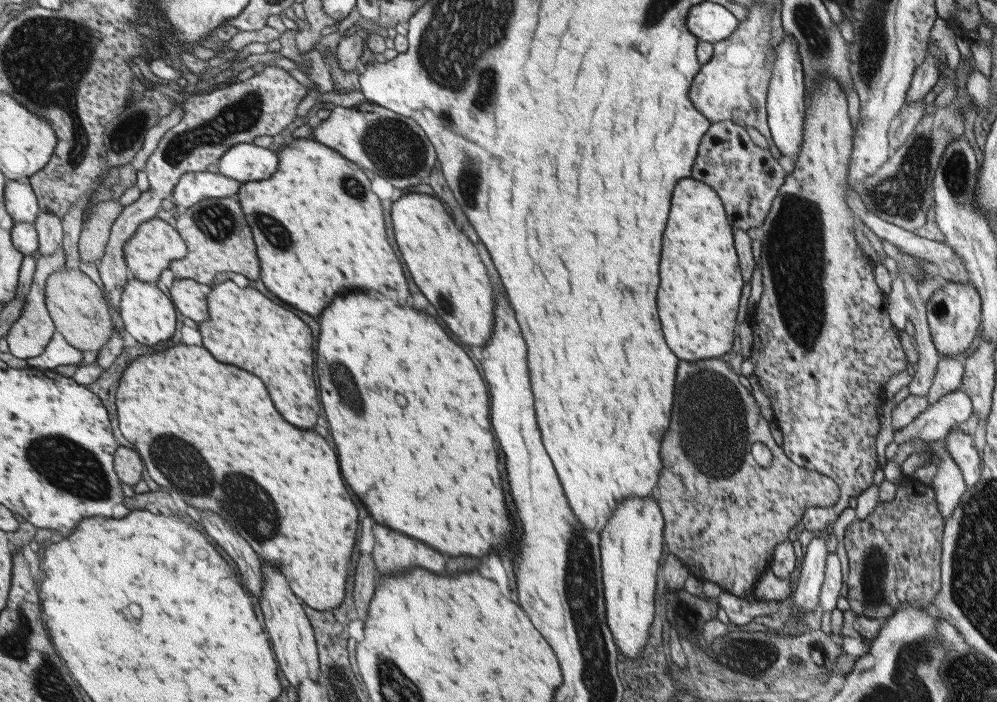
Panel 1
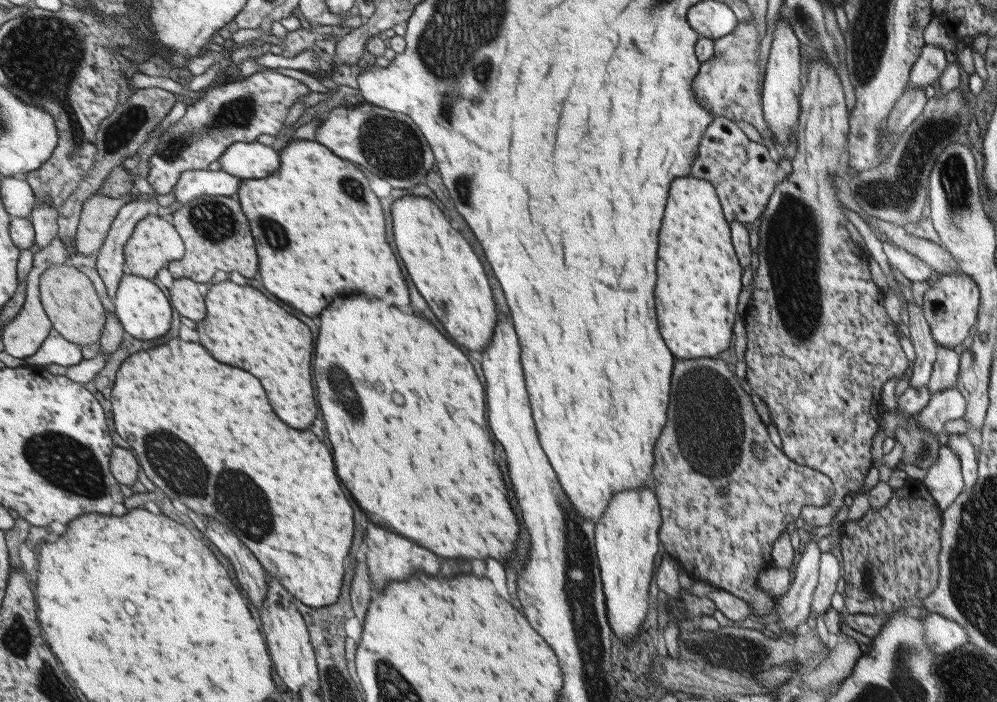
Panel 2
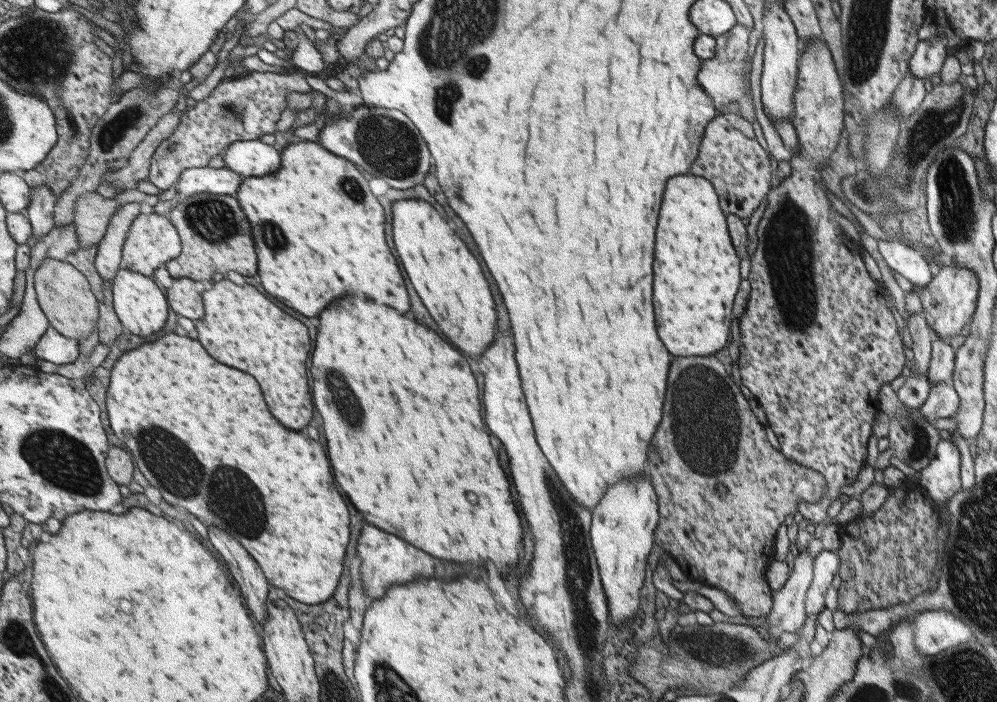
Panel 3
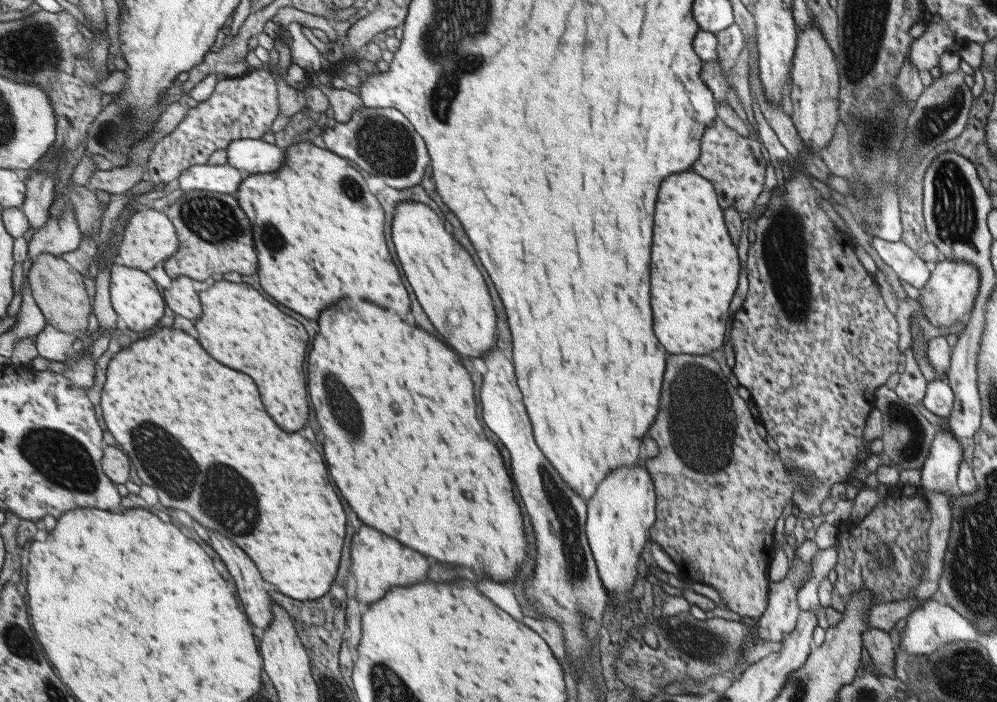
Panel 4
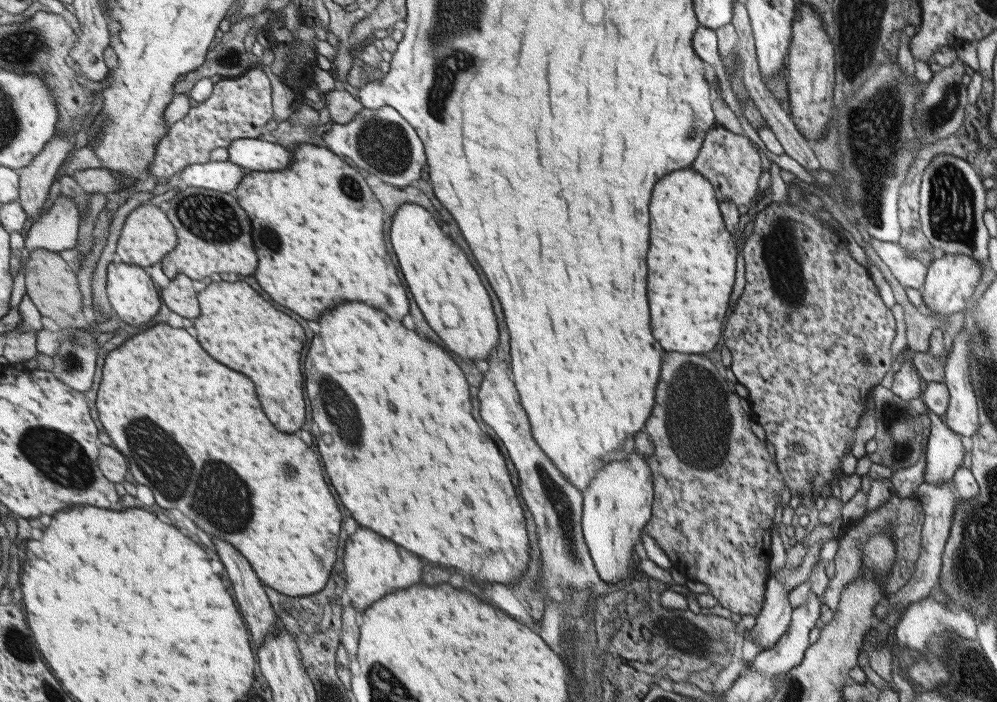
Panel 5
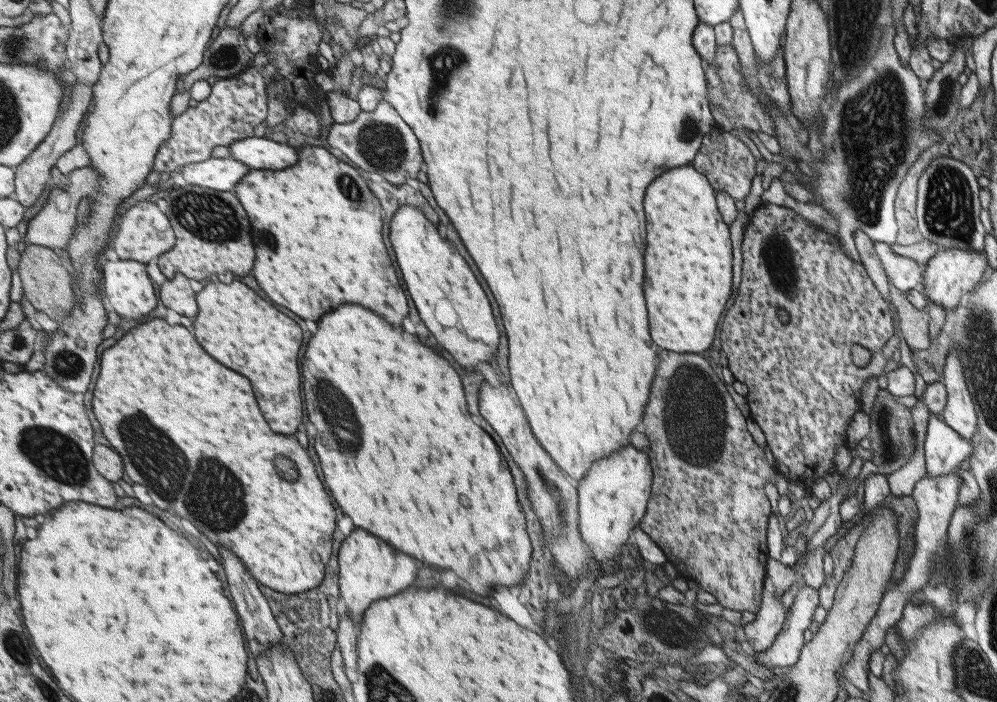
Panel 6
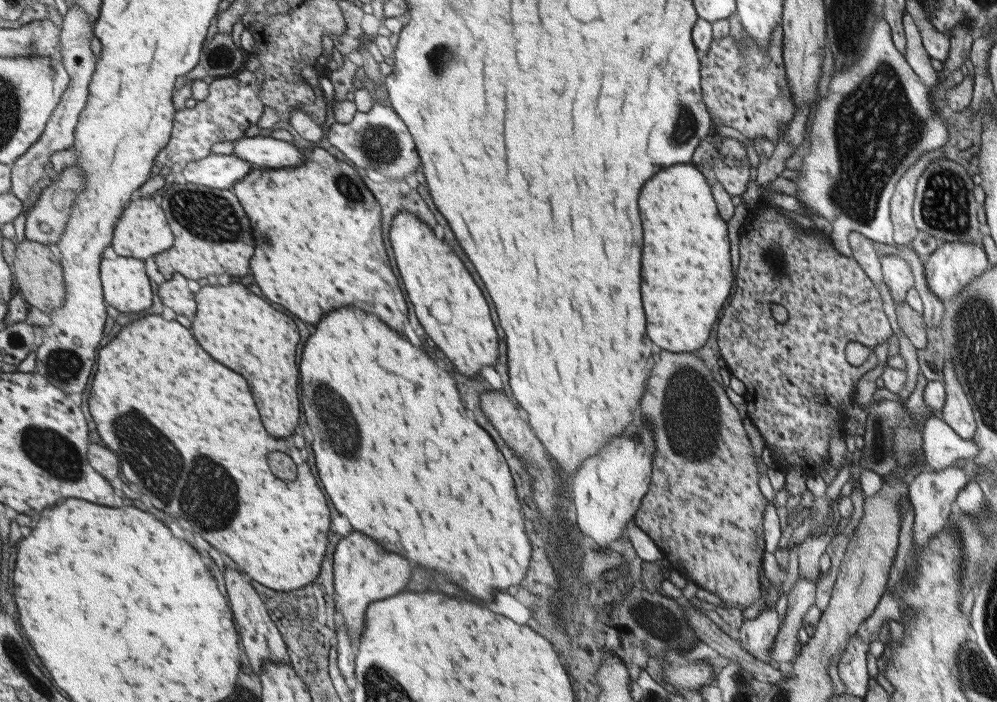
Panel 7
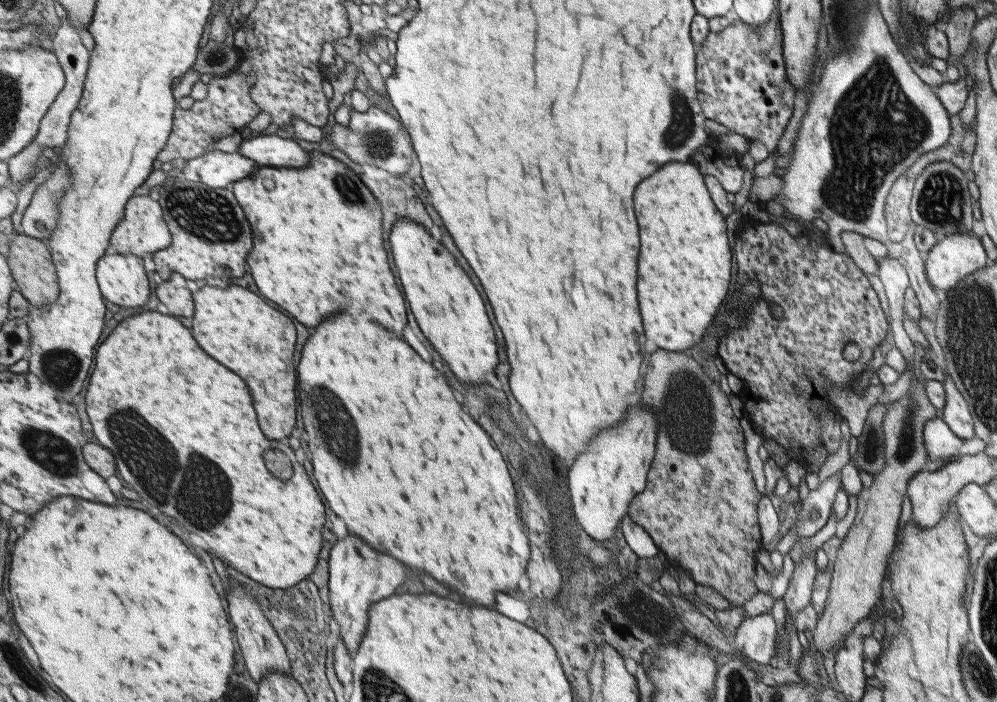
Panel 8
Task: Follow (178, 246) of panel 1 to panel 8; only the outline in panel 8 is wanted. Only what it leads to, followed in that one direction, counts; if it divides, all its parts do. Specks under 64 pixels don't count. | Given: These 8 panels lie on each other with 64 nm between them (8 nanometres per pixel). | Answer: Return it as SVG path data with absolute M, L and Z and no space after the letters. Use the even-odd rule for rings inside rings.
M133 196L126 206L126 215L122 218L118 227L112 235L111 245L117 253L135 254L145 256L145 254L156 253L171 246L174 242L174 235L170 231L170 225L166 221L165 210L158 200L153 200L151 196Z

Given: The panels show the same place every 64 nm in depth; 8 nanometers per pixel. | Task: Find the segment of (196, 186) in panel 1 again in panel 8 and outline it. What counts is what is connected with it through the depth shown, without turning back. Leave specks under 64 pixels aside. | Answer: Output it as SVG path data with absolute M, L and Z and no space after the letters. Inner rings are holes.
M209 150L203 156L194 158L185 163L183 174L187 180L201 182L211 188L227 188L231 183L237 183L253 174L255 168L261 168L258 162L243 156L238 150L233 153L221 152L221 150Z

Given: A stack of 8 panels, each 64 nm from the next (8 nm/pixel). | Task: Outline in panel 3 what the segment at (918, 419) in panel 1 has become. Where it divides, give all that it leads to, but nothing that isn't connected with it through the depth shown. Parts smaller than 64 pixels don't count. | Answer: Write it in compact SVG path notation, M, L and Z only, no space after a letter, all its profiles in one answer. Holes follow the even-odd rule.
M943 382L931 384L925 402L918 408L921 416L932 423L937 418L951 418L957 412L960 398L952 385Z

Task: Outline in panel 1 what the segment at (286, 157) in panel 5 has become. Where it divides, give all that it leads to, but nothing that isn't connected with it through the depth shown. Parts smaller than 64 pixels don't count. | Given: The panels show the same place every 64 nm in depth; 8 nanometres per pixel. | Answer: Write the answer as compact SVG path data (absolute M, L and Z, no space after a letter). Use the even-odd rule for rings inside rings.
M243 143L229 148L217 165L221 174L245 183L271 178L277 172L279 158L268 147Z

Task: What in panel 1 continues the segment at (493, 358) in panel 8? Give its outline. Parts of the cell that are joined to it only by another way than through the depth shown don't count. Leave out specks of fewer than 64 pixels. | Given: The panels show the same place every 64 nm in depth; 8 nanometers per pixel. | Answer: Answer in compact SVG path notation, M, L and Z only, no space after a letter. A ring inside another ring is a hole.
M405 194L395 200L391 204L391 220L399 252L403 252L403 264L407 264L407 270L411 272L417 288L423 292L423 296L437 310L439 318L447 324L447 328L451 328L451 334L455 334L459 342L483 346L490 339L494 326L493 294L475 246L453 226L453 220L449 218L441 202L429 194Z

